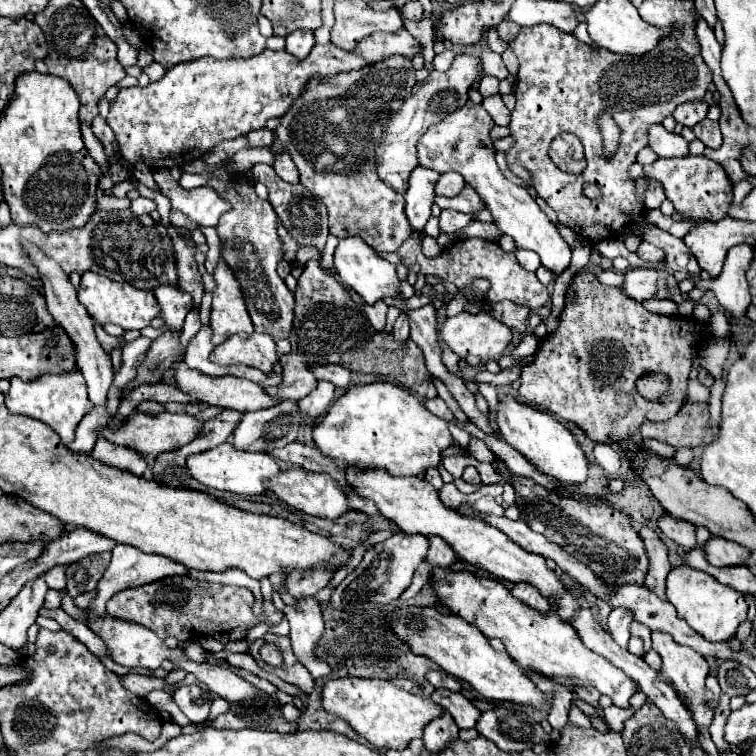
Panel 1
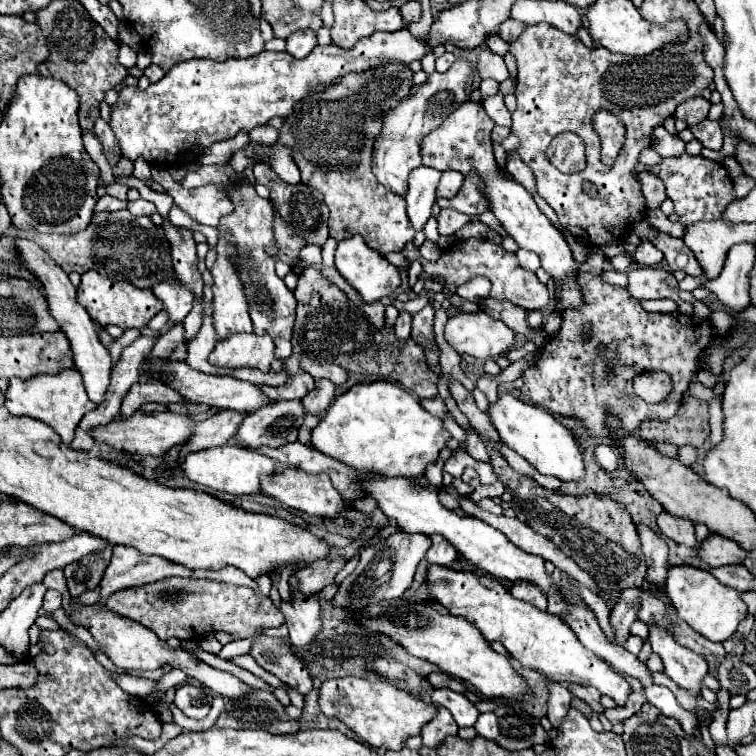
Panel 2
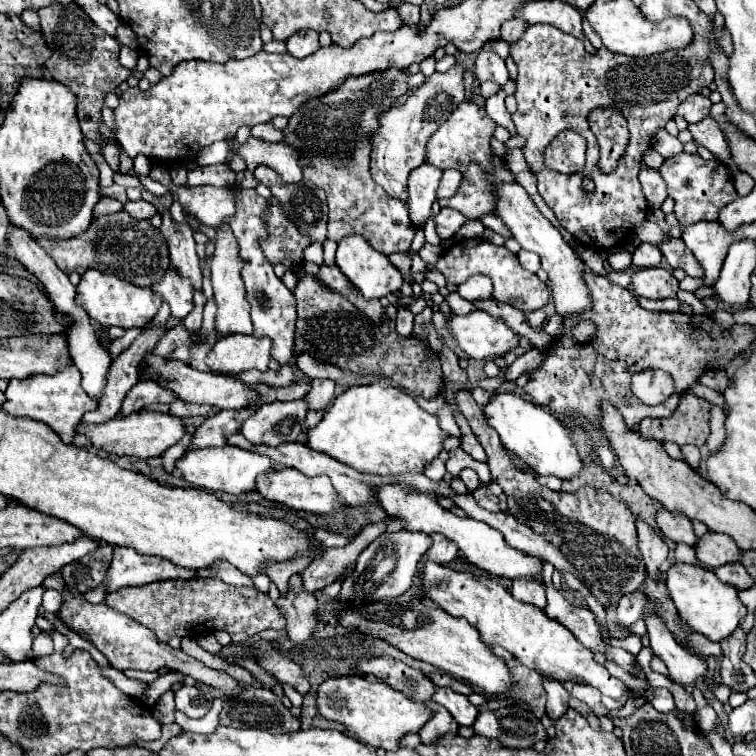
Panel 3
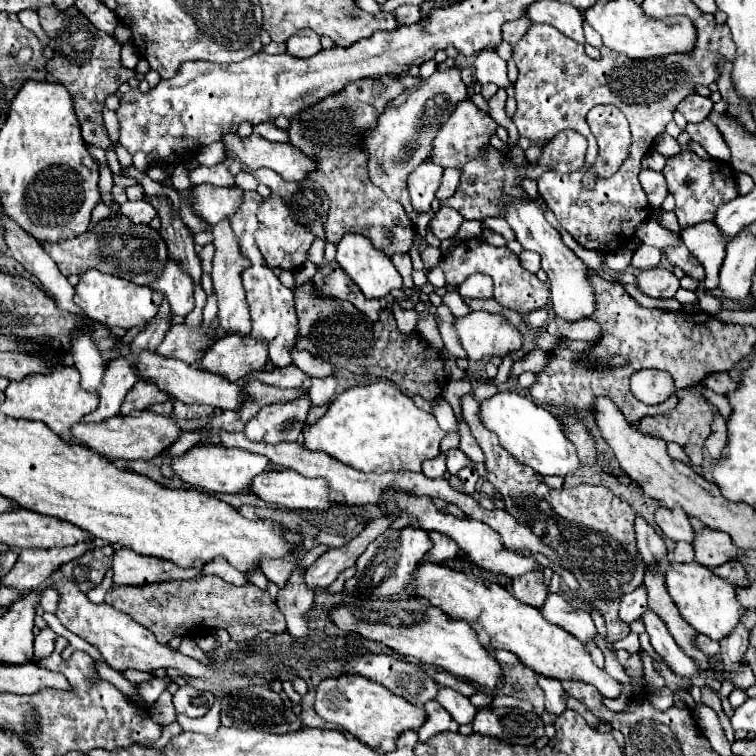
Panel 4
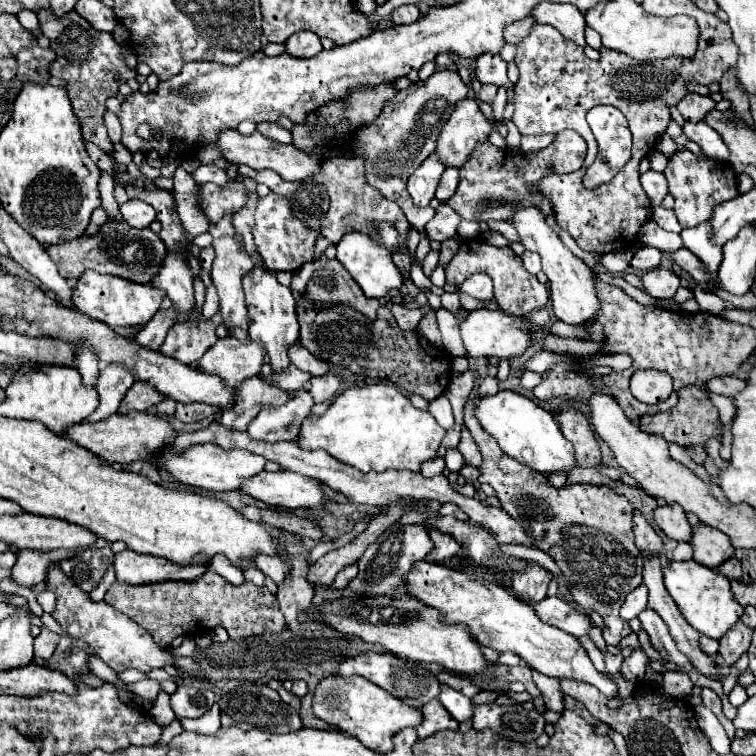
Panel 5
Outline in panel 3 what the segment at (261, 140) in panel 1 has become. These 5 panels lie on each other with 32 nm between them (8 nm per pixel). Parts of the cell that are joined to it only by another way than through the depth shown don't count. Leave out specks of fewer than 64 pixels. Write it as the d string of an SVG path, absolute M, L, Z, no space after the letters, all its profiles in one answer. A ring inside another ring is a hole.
M260 124L256 128L250 130L250 136L252 138L258 138L258 140L264 140L264 142L282 142L282 132L276 130L272 124Z

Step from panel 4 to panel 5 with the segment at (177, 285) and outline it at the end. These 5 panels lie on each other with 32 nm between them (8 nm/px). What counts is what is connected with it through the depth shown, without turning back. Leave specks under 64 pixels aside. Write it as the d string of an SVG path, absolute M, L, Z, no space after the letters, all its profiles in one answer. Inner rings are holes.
M178 252L168 254L168 260L164 260L164 268L160 268L160 276L156 276L152 286L166 292L178 314L186 314L194 308L192 282L194 276L192 272L188 272L188 264L184 264L184 256L180 256Z

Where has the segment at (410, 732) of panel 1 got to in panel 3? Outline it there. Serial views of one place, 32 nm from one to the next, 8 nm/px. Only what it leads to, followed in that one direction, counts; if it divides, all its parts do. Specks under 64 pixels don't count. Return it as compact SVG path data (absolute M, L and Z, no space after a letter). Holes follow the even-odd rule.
M342 676L322 682L318 688L318 712L328 720L344 724L364 744L382 750L398 750L406 734L418 734L432 718L432 710L424 702L410 700L402 692L388 688L388 684L380 684L380 680L368 682L362 676Z

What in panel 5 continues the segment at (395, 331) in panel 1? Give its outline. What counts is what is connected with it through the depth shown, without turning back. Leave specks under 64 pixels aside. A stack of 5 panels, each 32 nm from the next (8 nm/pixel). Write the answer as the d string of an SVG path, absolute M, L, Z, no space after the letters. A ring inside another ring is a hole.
M392 304L392 314L394 314L400 330L416 330L420 318L424 316L422 310L418 310L418 308L408 310L408 308L400 306L400 304Z

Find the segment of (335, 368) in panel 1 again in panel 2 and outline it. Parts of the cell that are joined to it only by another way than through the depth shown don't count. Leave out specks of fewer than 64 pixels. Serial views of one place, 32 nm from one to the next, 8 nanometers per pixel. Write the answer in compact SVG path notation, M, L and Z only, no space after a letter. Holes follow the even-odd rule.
M304 360L304 370L308 370L308 374L312 374L316 380L326 378L326 380L334 382L336 386L342 386L348 380L348 372L344 368L340 368L338 364L316 364L310 360Z

